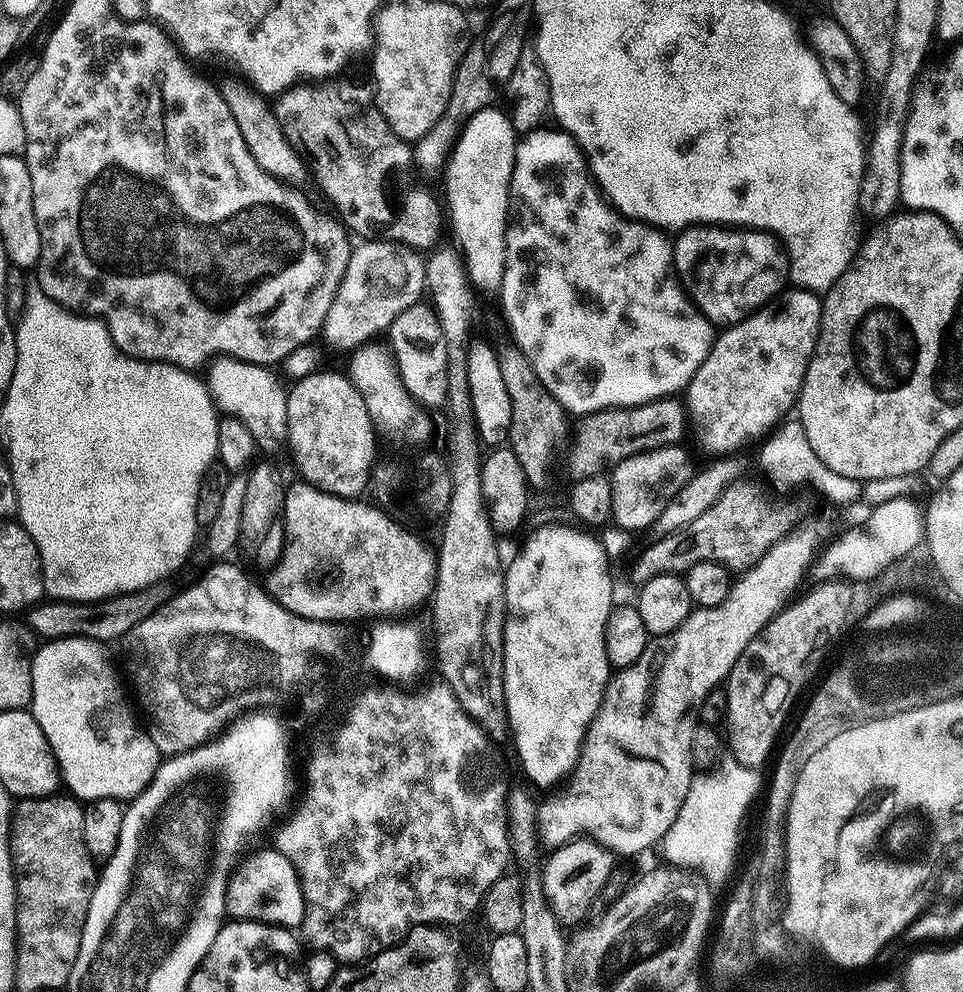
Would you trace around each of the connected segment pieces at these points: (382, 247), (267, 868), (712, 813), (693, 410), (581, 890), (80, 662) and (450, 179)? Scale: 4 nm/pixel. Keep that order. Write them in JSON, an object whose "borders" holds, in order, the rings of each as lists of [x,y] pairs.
{"borders":[[[[368,238],[360,242],[352,257],[347,257],[344,277],[334,294],[334,302],[330,302],[322,329],[323,343],[329,349],[348,354],[379,337],[376,336],[379,332],[387,333],[402,310],[421,303],[426,292],[424,261],[425,257],[417,249],[394,240]]],[[[275,846],[250,852],[230,872],[225,913],[234,920],[257,920],[260,924],[279,924],[289,930],[299,929],[304,923],[304,895],[290,858],[286,858],[286,854],[279,852]]],[[[735,762],[721,763],[715,770],[704,770],[693,775],[690,790],[686,790],[686,798],[674,818],[670,828],[666,830],[662,841],[664,856],[669,865],[699,874],[709,885],[717,886],[732,872],[736,864],[736,847],[740,844],[740,823],[752,804],[752,799],[760,792],[761,773],[755,768],[747,768]]],[[[792,286],[757,308],[742,322],[727,325],[721,331],[724,333],[721,336],[719,333],[713,339],[706,362],[698,366],[686,389],[686,420],[702,451],[713,452],[711,455],[716,458],[735,453],[732,452],[735,448],[740,448],[751,440],[759,441],[791,413],[788,412],[791,408],[793,411],[808,364],[816,349],[821,307],[822,300],[817,293]]],[[[577,838],[560,848],[551,849],[549,856],[552,857],[545,862],[544,872],[542,871],[546,902],[561,925],[579,925],[589,915],[595,895],[602,886],[606,886],[606,878],[610,878],[614,870],[613,853],[596,840]]],[[[70,636],[41,643],[32,658],[32,717],[38,722],[42,734],[46,734],[48,745],[52,747],[63,787],[81,802],[131,801],[132,797],[146,790],[162,763],[158,746],[154,746],[134,708],[132,713],[132,708],[128,705],[128,696],[124,693],[125,681],[122,676],[120,681],[120,676],[112,665],[112,656],[107,650],[103,643],[90,637]]],[[[493,106],[478,110],[478,114],[464,123],[456,145],[448,155],[448,163],[442,169],[446,216],[452,219],[452,232],[456,235],[454,244],[464,258],[468,281],[473,289],[492,294],[499,293],[502,274],[506,270],[504,235],[508,229],[508,195],[518,139],[509,113],[498,109]]]]}

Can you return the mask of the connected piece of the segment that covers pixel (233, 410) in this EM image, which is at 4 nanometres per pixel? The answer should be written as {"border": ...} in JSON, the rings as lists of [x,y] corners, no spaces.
{"border":[[[220,356],[207,365],[206,383],[212,403],[224,416],[242,421],[256,440],[257,449],[272,452],[288,434],[288,394],[281,377],[271,367]]]}

